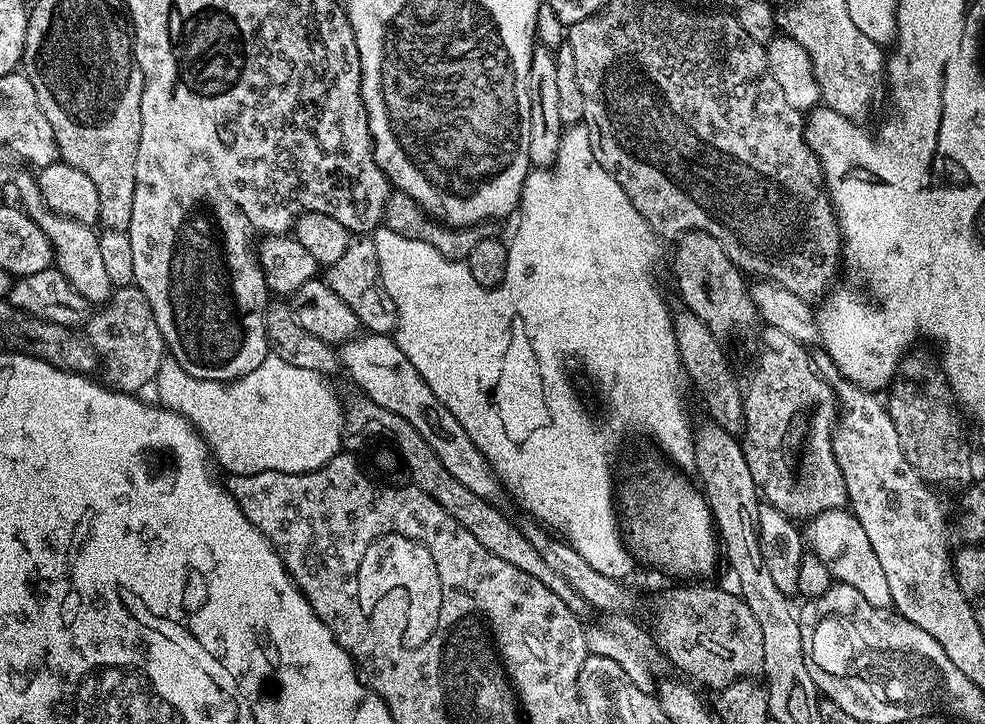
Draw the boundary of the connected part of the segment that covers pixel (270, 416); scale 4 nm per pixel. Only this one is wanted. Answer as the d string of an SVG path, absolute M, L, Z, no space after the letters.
M269 354L262 362L262 366L257 366L256 369L250 370L250 374L239 376L236 380L207 380L206 378L194 378L190 374L186 374L186 370L182 370L182 366L178 366L178 362L173 356L165 355L164 361L158 366L158 374L154 381L154 389L156 388L157 396L155 399L159 401L163 407L168 408L171 412L180 412L183 414L187 420L191 422L193 428L207 440L209 449L214 453L218 464L218 459L220 459L221 466L226 470L225 473L234 476L245 476L246 474L258 474L266 470L274 470L275 472L313 472L322 467L326 462L330 462L330 458L341 455L344 442L345 405L342 403L342 400L340 404L339 398L332 393L332 388L328 383L329 381L321 376L320 373L302 370L302 366L290 366L290 362L286 362L274 354Z

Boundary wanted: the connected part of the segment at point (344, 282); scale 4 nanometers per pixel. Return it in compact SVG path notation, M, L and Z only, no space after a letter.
M364 234L359 238L349 239L346 254L338 262L327 265L326 283L346 306L350 306L353 317L365 324L369 333L387 336L396 331L396 307L384 294L384 283L378 270L378 253L374 251L371 235Z

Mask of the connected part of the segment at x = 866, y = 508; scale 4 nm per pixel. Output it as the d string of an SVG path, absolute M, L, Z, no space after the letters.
M823 346L813 347L811 353L812 365L816 367L817 374L832 387L838 401L838 423L832 434L832 441L834 456L846 482L848 504L852 514L858 518L859 524L865 530L878 562L886 573L890 592L952 592L951 582L955 579L955 571L946 554L946 508L931 485L910 466L902 450L898 430L888 413L887 403L881 397L879 400L875 391L863 388L846 378Z

